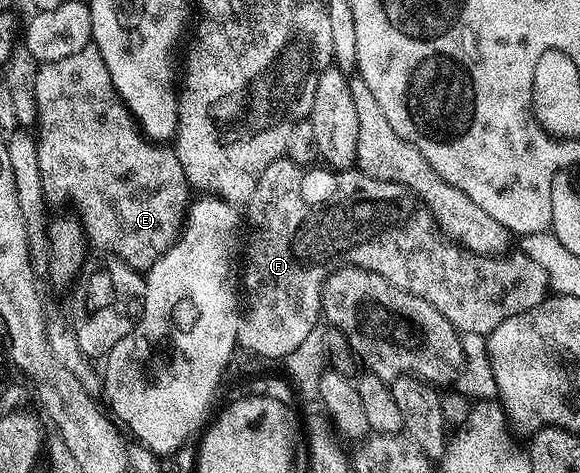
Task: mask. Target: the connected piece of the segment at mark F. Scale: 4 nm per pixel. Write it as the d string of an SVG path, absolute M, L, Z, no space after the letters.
M283 156L278 158L260 176L260 184L256 184L256 192L252 192L249 202L244 206L244 222L250 225L250 239L246 242L246 267L240 270L240 290L244 295L244 328L238 332L238 346L241 349L251 350L254 354L259 354L262 358L278 358L285 360L290 353L295 352L300 344L308 339L308 334L312 332L315 326L319 325L320 315L322 314L322 286L326 282L332 270L339 270L342 266L355 266L361 270L371 270L384 280L396 284L398 290L408 292L412 296L420 296L420 300L428 300L440 316L444 316L454 326L454 329L466 334L482 334L488 336L492 328L500 328L503 320L514 318L519 312L528 312L537 310L540 303L547 301L548 298L548 278L545 270L540 268L539 264L529 258L528 255L521 252L511 253L507 262L478 262L477 259L459 257L454 250L446 250L441 242L435 240L435 234L430 230L430 222L427 221L427 214L420 209L418 200L404 186L395 182L385 182L376 180L372 176L363 174L357 168L335 172L329 168L307 168L298 166L291 162L289 158Z

